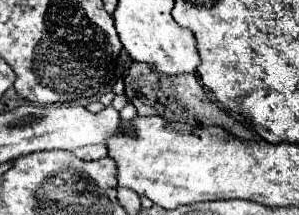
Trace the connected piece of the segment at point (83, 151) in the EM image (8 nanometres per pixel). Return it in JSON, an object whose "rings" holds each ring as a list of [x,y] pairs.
{"rings":[[[94,144],[94,146],[84,146],[84,148],[76,148],[72,152],[74,156],[82,158],[82,160],[98,160],[98,158],[104,158],[108,156],[108,150],[104,144]]]}

